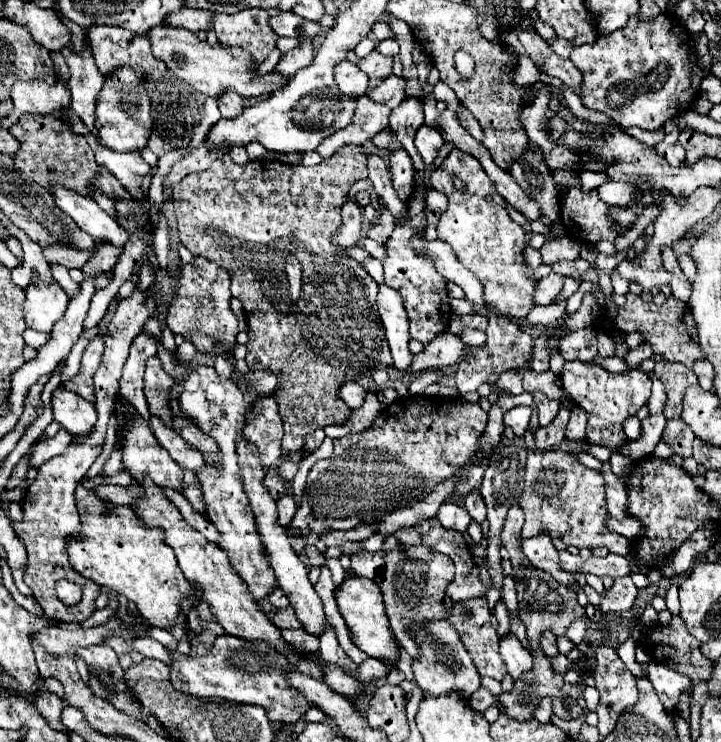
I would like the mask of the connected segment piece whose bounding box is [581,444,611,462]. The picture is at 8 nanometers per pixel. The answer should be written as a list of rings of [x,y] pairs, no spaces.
[[[585,444],[581,450],[583,450],[583,452],[587,452],[587,454],[591,454],[591,456],[595,456],[595,458],[599,458],[601,462],[609,460],[609,456],[611,456],[611,450],[609,450],[609,448],[605,448],[605,446],[593,446],[593,444]]]

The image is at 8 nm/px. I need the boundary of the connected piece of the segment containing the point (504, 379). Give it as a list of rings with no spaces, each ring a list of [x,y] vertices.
[[[507,370],[499,376],[495,386],[501,386],[509,394],[521,394],[523,392],[523,376],[521,370]]]

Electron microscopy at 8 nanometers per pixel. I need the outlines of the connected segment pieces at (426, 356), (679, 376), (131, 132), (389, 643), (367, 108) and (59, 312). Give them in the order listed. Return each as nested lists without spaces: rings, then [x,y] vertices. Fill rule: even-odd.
[[[443,332],[443,336],[437,336],[431,344],[425,346],[423,352],[413,356],[411,368],[405,372],[421,372],[421,370],[449,370],[453,364],[459,364],[463,358],[467,358],[467,350],[459,336],[451,332]]]
[[[657,362],[653,368],[655,376],[663,382],[665,392],[667,392],[667,402],[663,408],[663,416],[669,418],[679,418],[683,408],[681,408],[681,398],[685,388],[697,384],[697,376],[691,368],[679,362]]]
[[[119,66],[113,74],[105,76],[105,84],[97,96],[95,128],[99,144],[119,152],[143,150],[151,132],[151,100],[145,86],[129,66]]]
[[[347,576],[337,586],[335,600],[337,600],[337,608],[351,632],[351,640],[355,642],[355,646],[361,648],[371,658],[395,664],[397,656],[399,656],[399,648],[393,638],[393,632],[389,628],[383,596],[381,596],[381,590],[377,588],[377,584],[373,584],[373,580],[367,580],[363,576]]]
[[[361,96],[357,100],[357,110],[355,110],[353,122],[347,128],[327,136],[317,146],[317,154],[323,158],[329,158],[343,144],[363,144],[363,142],[371,140],[375,134],[379,134],[381,130],[387,128],[389,114],[391,114],[391,110],[383,108],[383,104],[375,104],[373,100],[367,100],[367,96]]]
[[[31,282],[27,286],[25,300],[25,322],[29,328],[39,332],[51,332],[55,320],[59,320],[67,309],[68,297],[62,293],[59,284]]]

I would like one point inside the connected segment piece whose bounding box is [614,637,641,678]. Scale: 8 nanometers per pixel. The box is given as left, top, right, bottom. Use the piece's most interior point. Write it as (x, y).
(626, 651)

